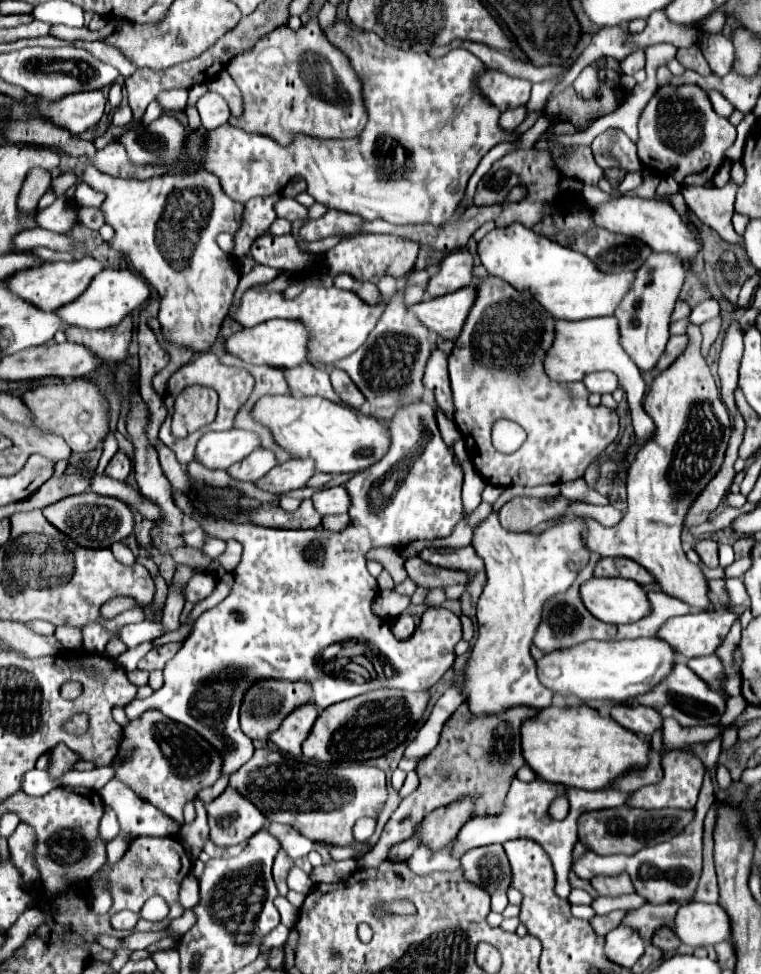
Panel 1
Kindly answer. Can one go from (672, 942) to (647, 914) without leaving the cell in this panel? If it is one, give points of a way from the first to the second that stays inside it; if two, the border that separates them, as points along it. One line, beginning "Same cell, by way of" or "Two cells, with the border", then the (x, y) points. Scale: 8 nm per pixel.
Two cells, with the border (650, 943), (652, 940), (652, 935), (654, 935), (654, 933), (657, 932), (659, 928), (673, 928)

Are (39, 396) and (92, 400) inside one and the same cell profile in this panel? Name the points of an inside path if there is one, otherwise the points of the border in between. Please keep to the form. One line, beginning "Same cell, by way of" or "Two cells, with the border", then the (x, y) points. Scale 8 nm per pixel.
Same cell, by way of (66, 396)

